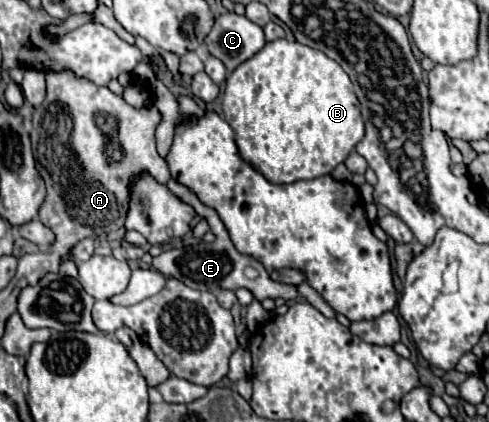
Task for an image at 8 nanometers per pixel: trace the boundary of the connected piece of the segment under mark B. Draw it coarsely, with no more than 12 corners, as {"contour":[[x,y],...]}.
{"contour":[[266,43],[224,119],[270,183],[332,173],[364,137],[342,67]]}

